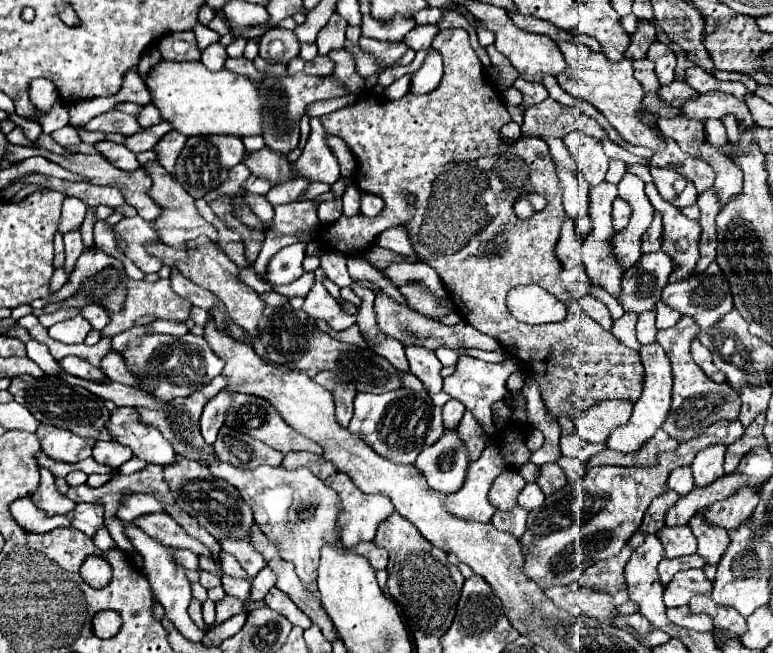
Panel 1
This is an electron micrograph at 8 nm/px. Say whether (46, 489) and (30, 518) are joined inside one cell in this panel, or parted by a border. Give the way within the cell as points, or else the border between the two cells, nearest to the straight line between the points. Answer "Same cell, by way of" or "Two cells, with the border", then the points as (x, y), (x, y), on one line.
Two cells, with the border (31, 496), (39, 512), (46, 514), (48, 517), (56, 515), (66, 516)

